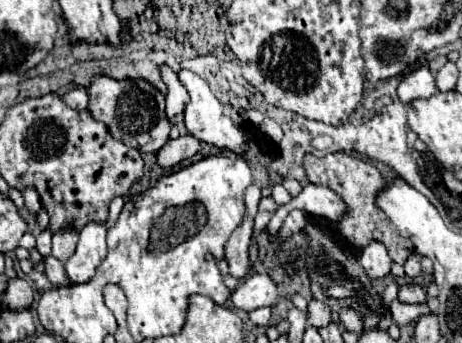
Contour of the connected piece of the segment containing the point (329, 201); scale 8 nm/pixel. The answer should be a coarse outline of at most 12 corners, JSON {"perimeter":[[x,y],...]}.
{"perimeter":[[309,183],[269,221],[277,233],[291,209],[341,221],[347,205],[329,187]]}

